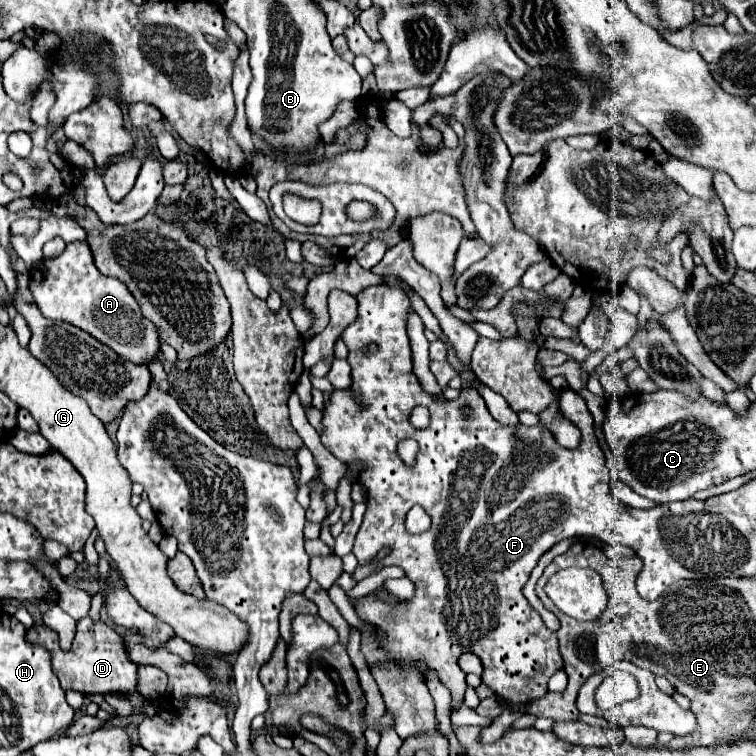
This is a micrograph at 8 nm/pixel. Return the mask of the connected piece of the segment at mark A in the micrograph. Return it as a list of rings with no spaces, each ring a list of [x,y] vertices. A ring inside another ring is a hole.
[[[72,241],[66,245],[62,255],[38,261],[28,271],[28,275],[30,275],[30,293],[44,317],[48,317],[52,321],[68,321],[68,323],[84,329],[86,333],[90,333],[98,341],[104,341],[104,345],[108,345],[110,349],[114,349],[120,357],[124,357],[128,361],[146,363],[160,355],[158,329],[146,317],[142,317],[140,307],[138,307],[136,299],[130,295],[130,291],[126,289],[126,285],[120,285],[118,279],[104,277],[96,269],[96,265],[92,261],[92,253],[84,241]]]

